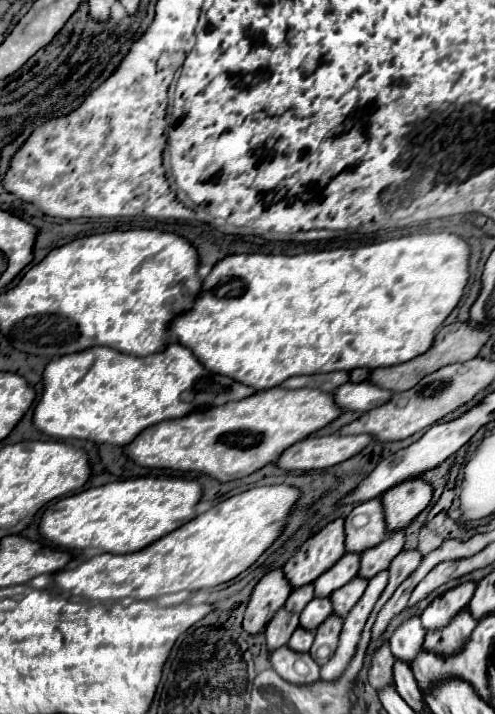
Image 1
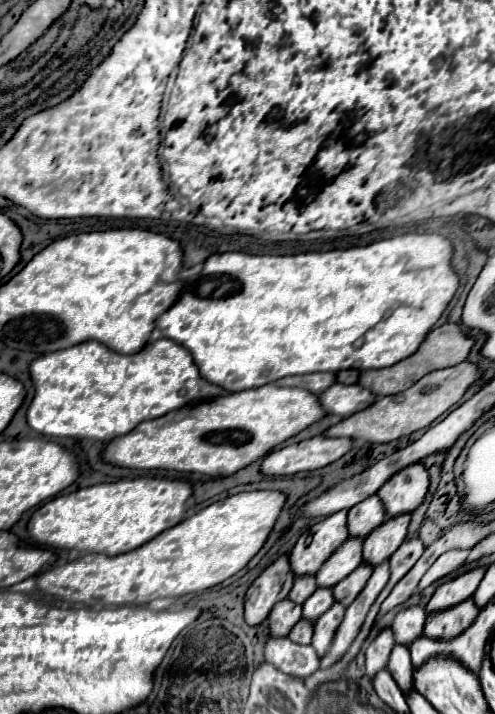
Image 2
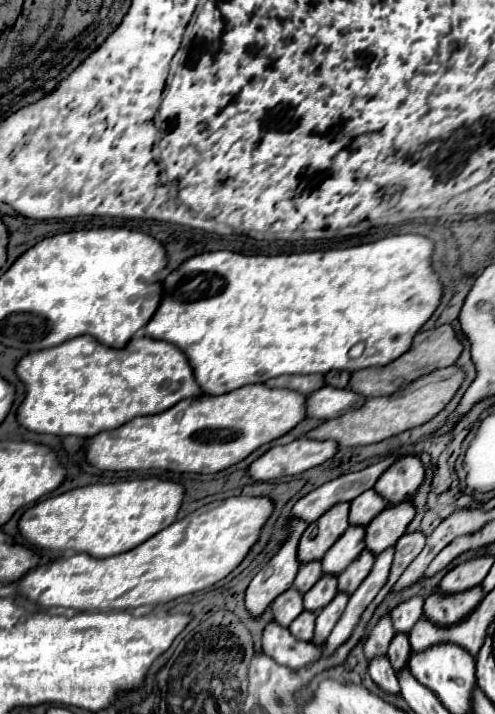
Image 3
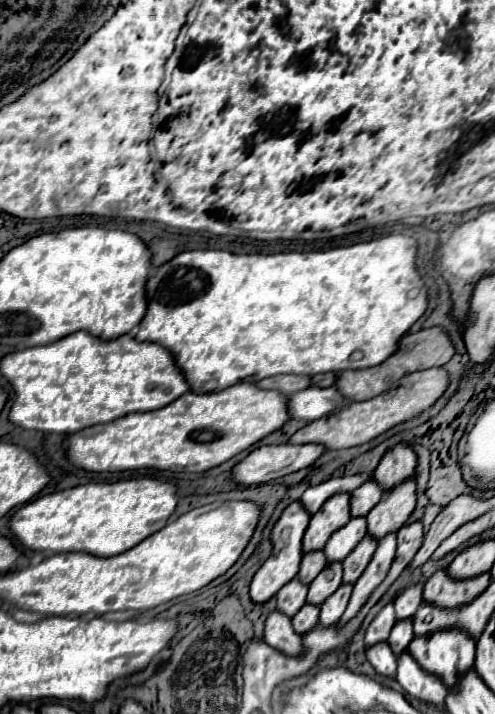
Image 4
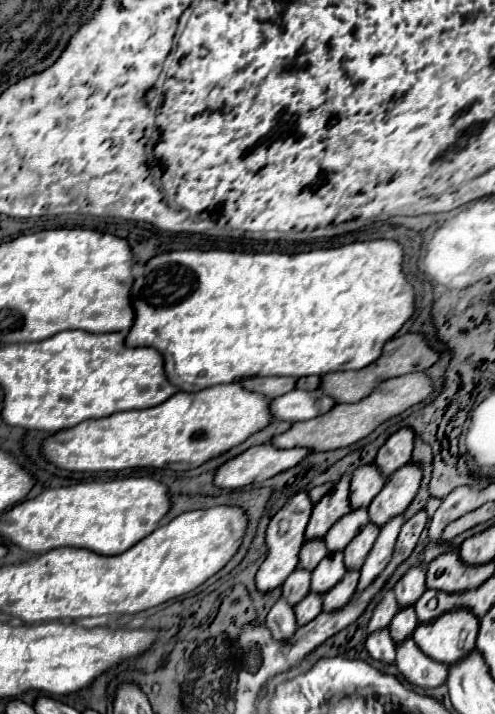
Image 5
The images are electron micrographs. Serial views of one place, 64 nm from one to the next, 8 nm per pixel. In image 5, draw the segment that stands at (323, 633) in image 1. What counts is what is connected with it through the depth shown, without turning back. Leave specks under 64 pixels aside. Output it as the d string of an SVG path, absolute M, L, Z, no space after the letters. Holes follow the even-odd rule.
M358 568L346 570L342 580L322 596L324 598L324 610L342 608L350 600L350 596L354 594L354 590L358 586L358 580L360 580L360 570Z

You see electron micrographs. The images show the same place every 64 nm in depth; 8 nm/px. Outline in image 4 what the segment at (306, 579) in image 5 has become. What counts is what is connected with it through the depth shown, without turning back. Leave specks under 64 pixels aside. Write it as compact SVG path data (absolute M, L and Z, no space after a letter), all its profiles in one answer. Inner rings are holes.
M298 576L292 578L286 586L280 588L278 596L278 604L276 608L282 610L284 614L294 616L304 604L306 604L306 594L308 594L308 584L304 584Z

